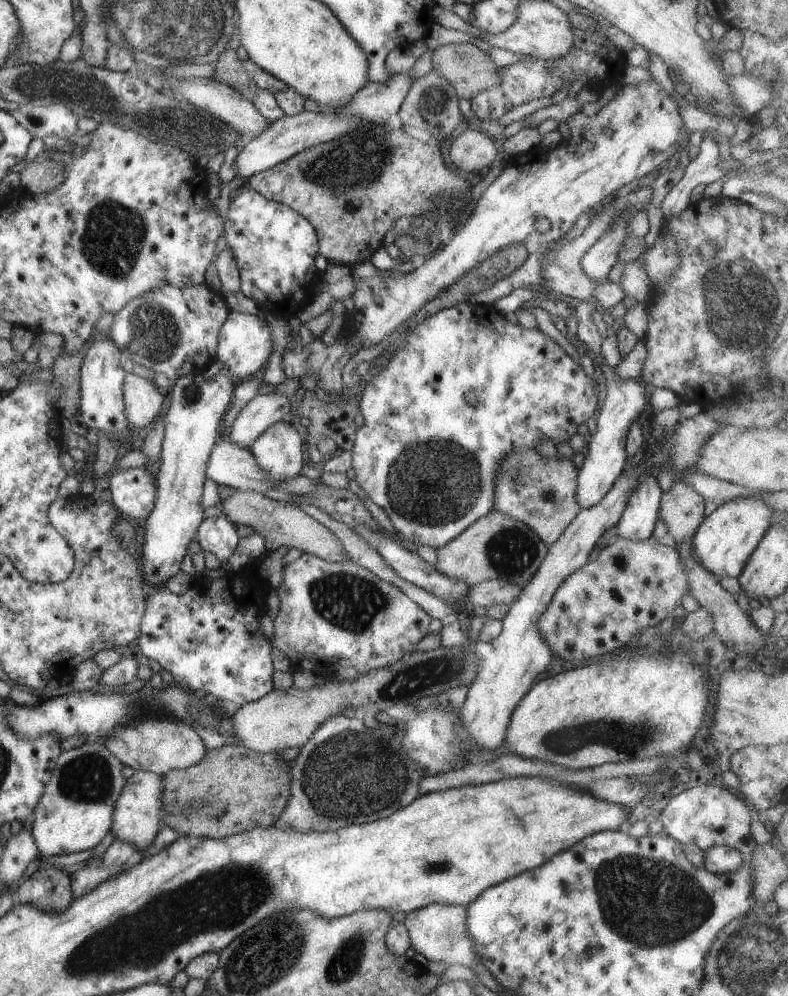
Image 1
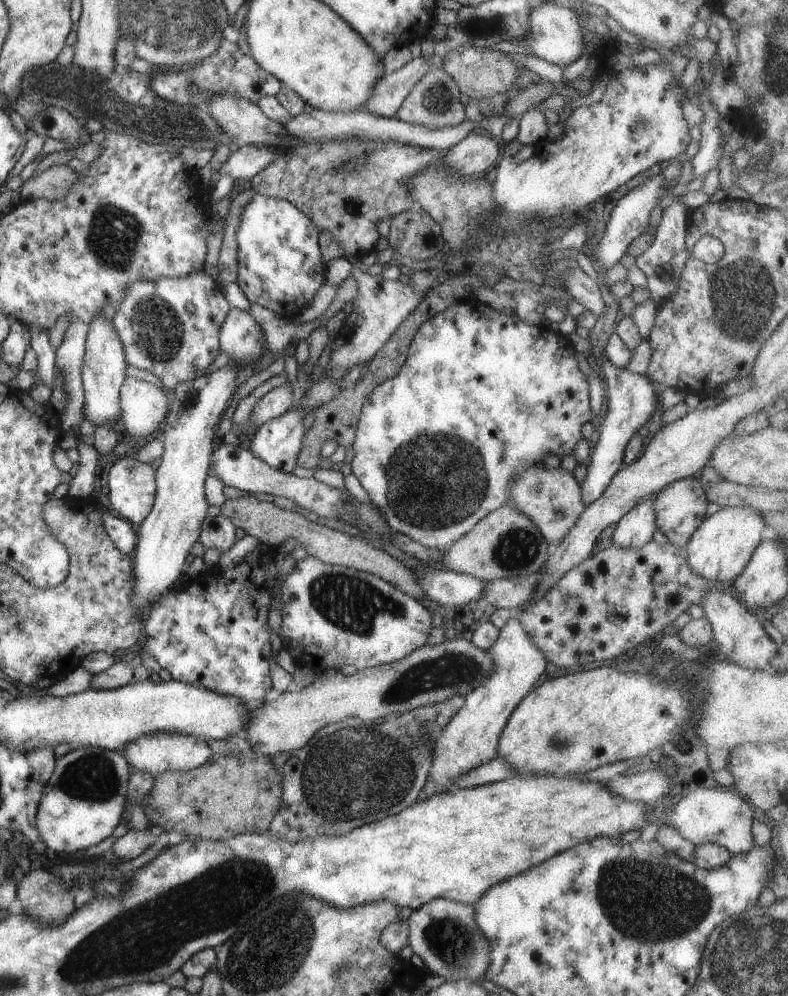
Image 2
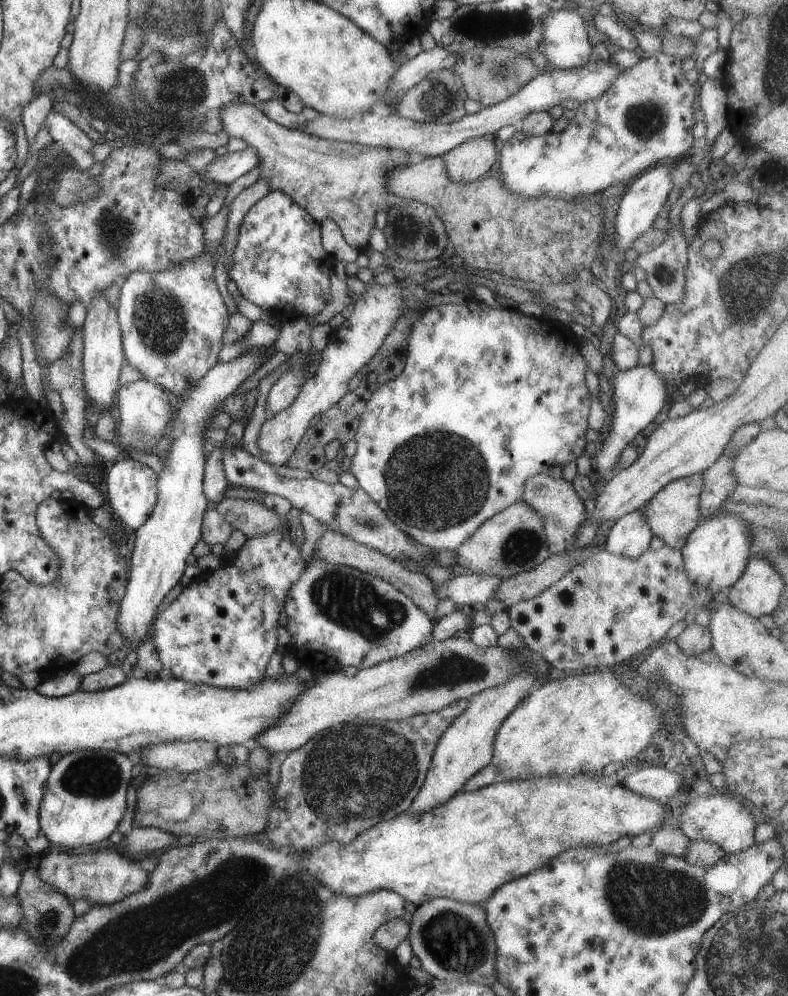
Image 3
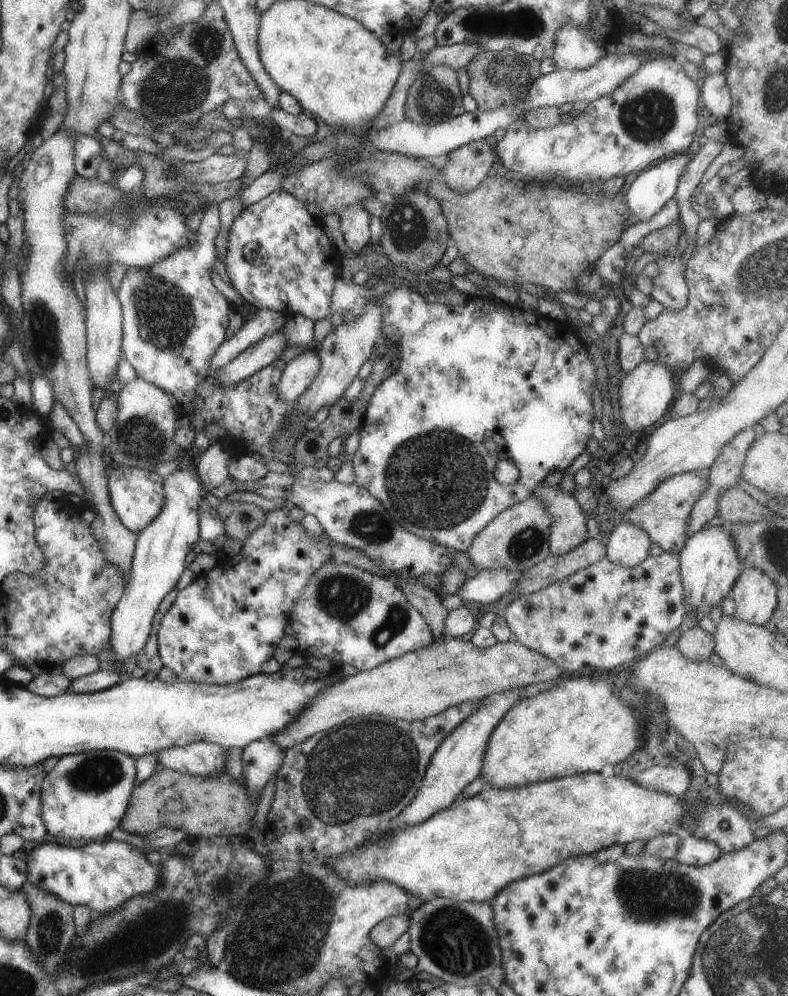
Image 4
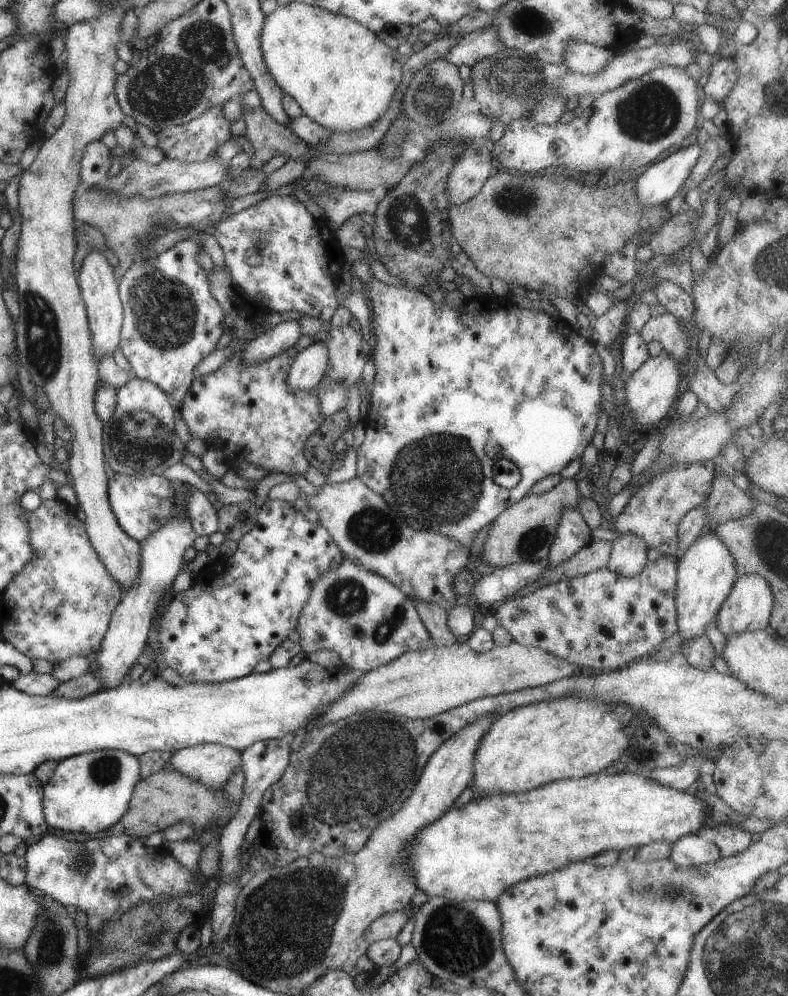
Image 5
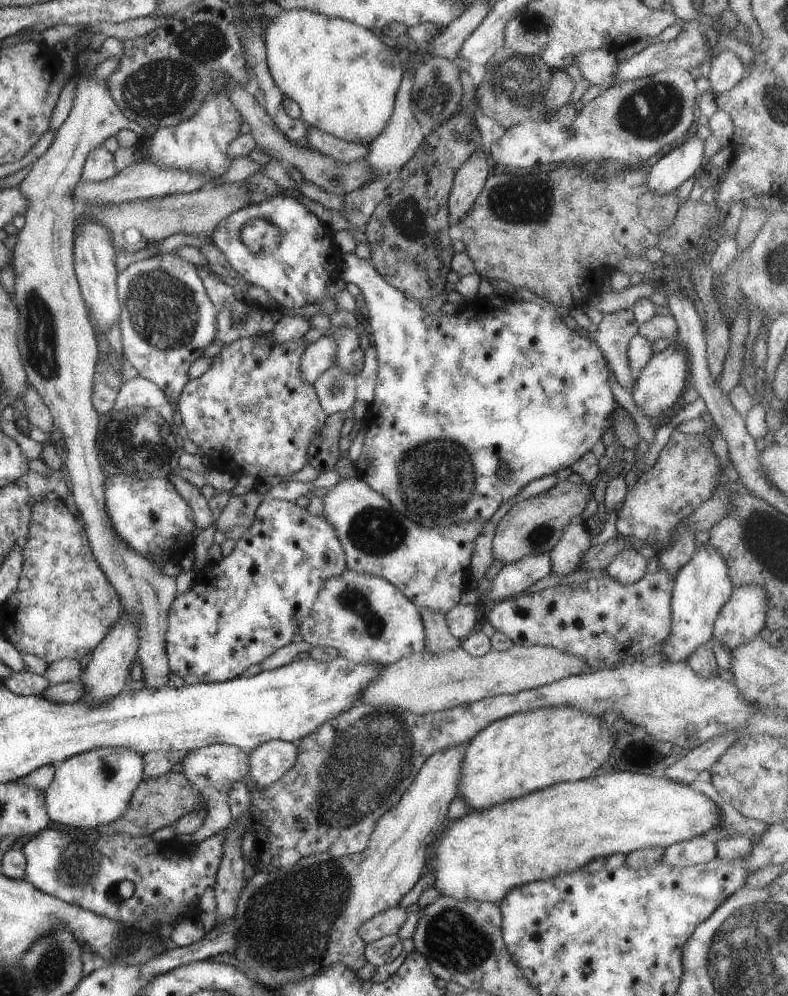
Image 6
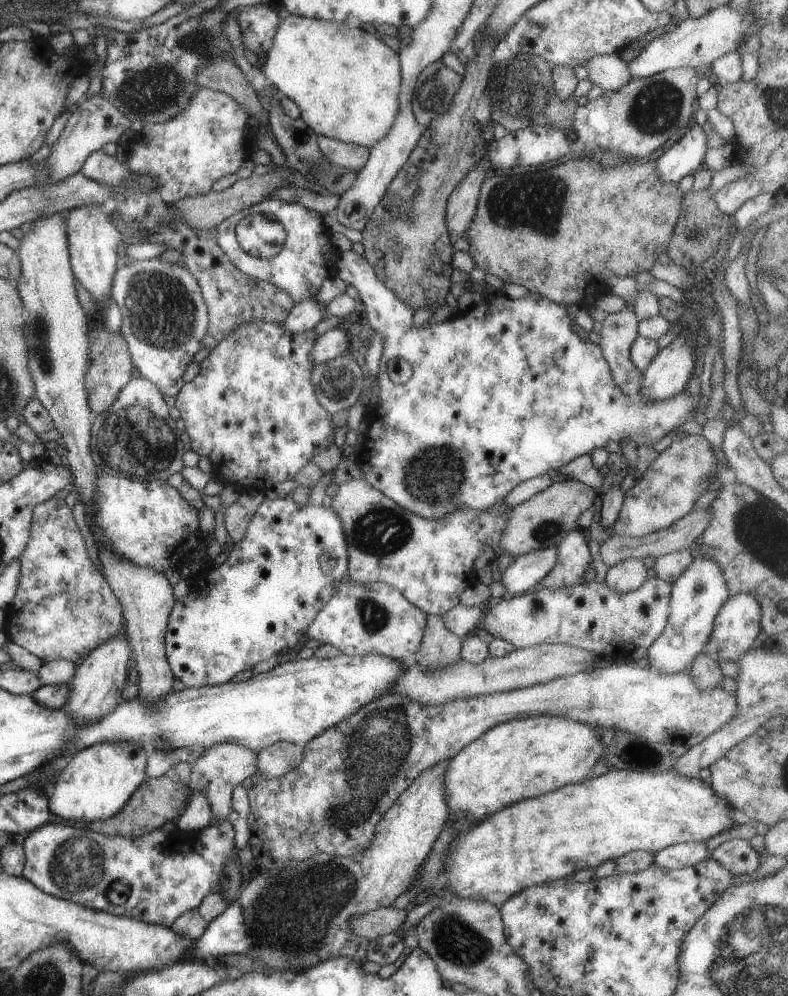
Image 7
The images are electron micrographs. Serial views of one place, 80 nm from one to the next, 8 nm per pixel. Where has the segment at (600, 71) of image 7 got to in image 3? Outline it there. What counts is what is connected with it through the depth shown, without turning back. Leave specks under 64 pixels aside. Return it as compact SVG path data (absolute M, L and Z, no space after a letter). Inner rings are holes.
M559 9L543 21L541 53L555 69L567 70L589 62L591 44L581 13Z

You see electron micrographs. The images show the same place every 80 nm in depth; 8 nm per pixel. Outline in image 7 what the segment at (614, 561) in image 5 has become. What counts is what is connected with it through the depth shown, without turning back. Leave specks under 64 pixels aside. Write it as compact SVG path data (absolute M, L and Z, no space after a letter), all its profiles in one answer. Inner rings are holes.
M623 559L608 567L604 583L619 594L635 590L645 579L646 568L643 561Z

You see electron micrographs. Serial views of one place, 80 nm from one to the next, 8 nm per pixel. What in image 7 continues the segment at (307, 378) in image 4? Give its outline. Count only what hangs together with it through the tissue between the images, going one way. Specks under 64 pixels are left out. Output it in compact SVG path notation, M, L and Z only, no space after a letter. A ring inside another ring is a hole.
M343 322L317 336L310 352L312 366L339 356L348 346L348 336Z

